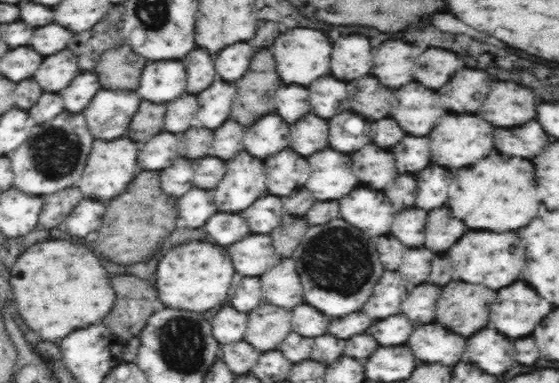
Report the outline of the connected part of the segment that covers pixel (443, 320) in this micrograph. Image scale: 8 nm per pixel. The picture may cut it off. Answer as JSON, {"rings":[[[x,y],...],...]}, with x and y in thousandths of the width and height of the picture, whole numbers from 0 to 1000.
{"rings":[[[807,734],[792,749],[782,786],[782,843],[807,859],[810,869],[839,880],[871,849],[875,796],[882,786],[886,760],[864,744]]]}

